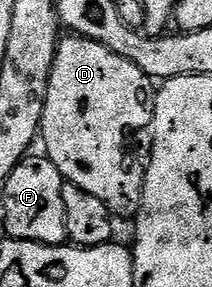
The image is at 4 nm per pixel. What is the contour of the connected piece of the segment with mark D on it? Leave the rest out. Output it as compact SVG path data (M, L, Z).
M68 34L61 39L56 57L54 58L54 70L50 74L50 86L46 90L46 110L42 114L42 122L40 123L40 136L42 144L44 140L43 151L48 159L54 162L54 166L58 166L58 170L63 174L65 181L74 186L79 186L82 190L86 190L86 194L94 194L94 198L99 198L101 202L106 202L106 206L112 211L113 217L128 216L135 217L140 211L140 203L142 202L142 194L144 193L144 168L138 166L132 161L132 156L128 153L128 139L135 132L140 132L149 127L152 123L152 109L154 107L154 81L151 76L147 76L142 70L138 70L138 66L134 66L134 62L126 62L126 58L122 58L118 54L114 54L114 50L106 50L106 46L102 46L93 40L87 40L84 36Z

